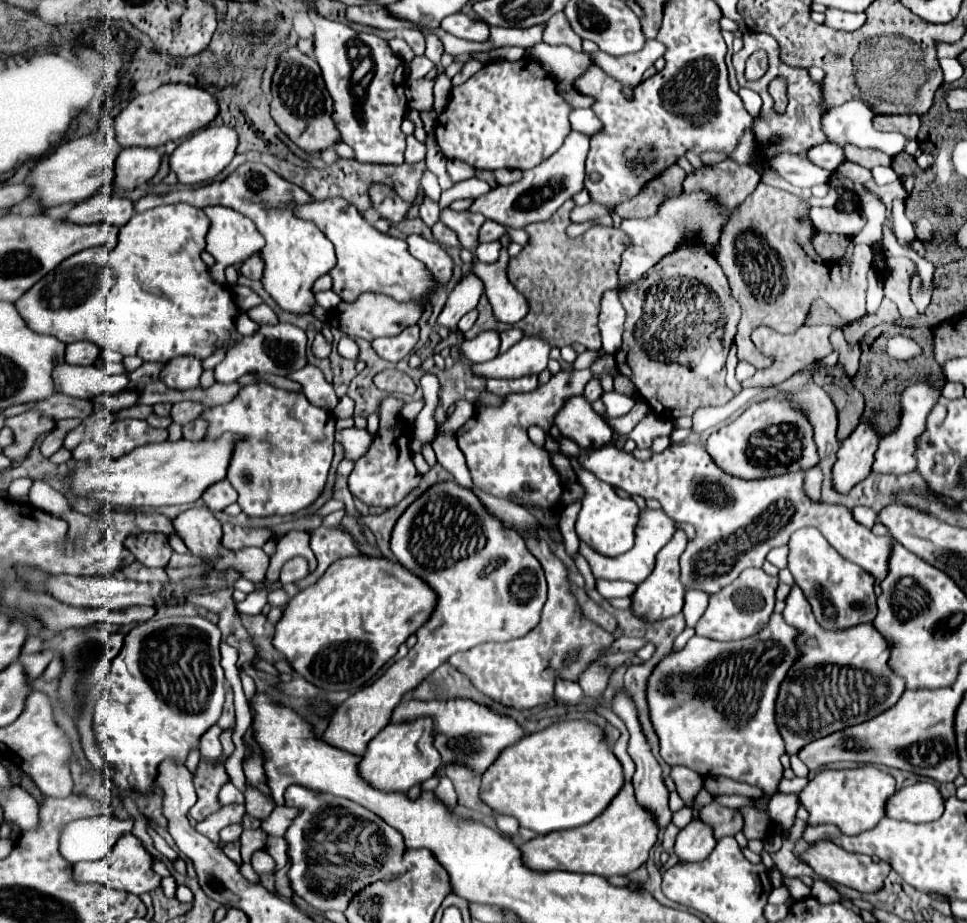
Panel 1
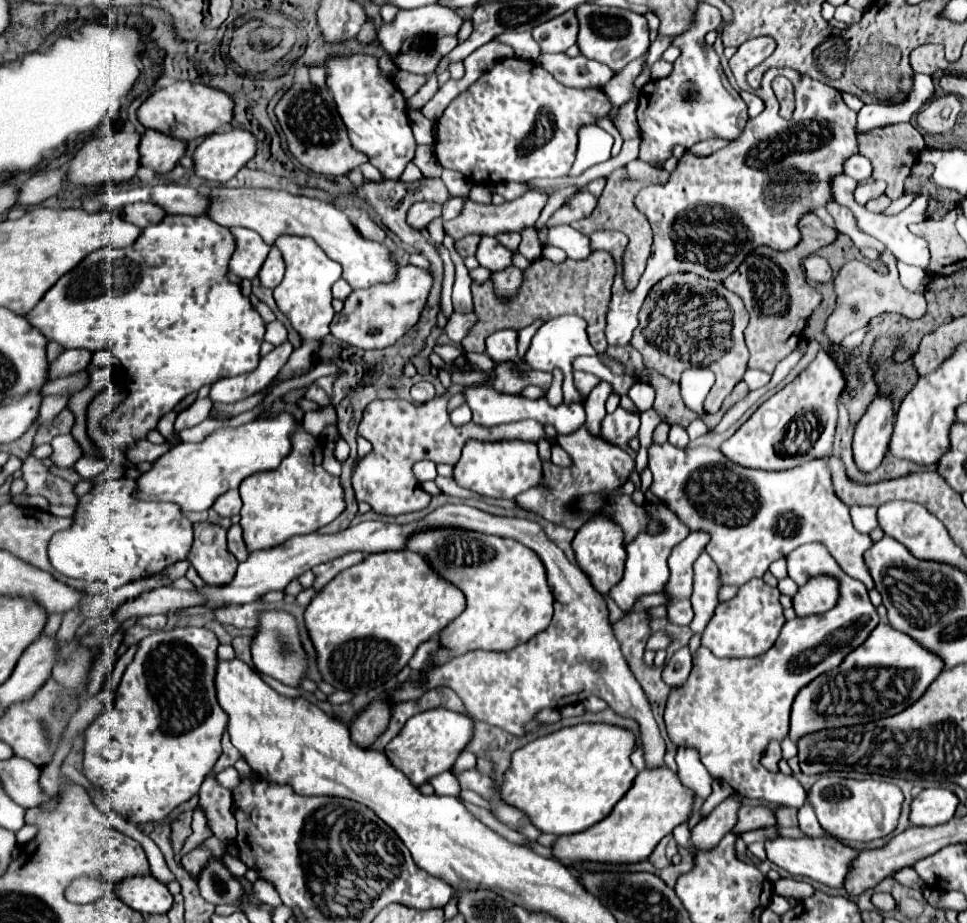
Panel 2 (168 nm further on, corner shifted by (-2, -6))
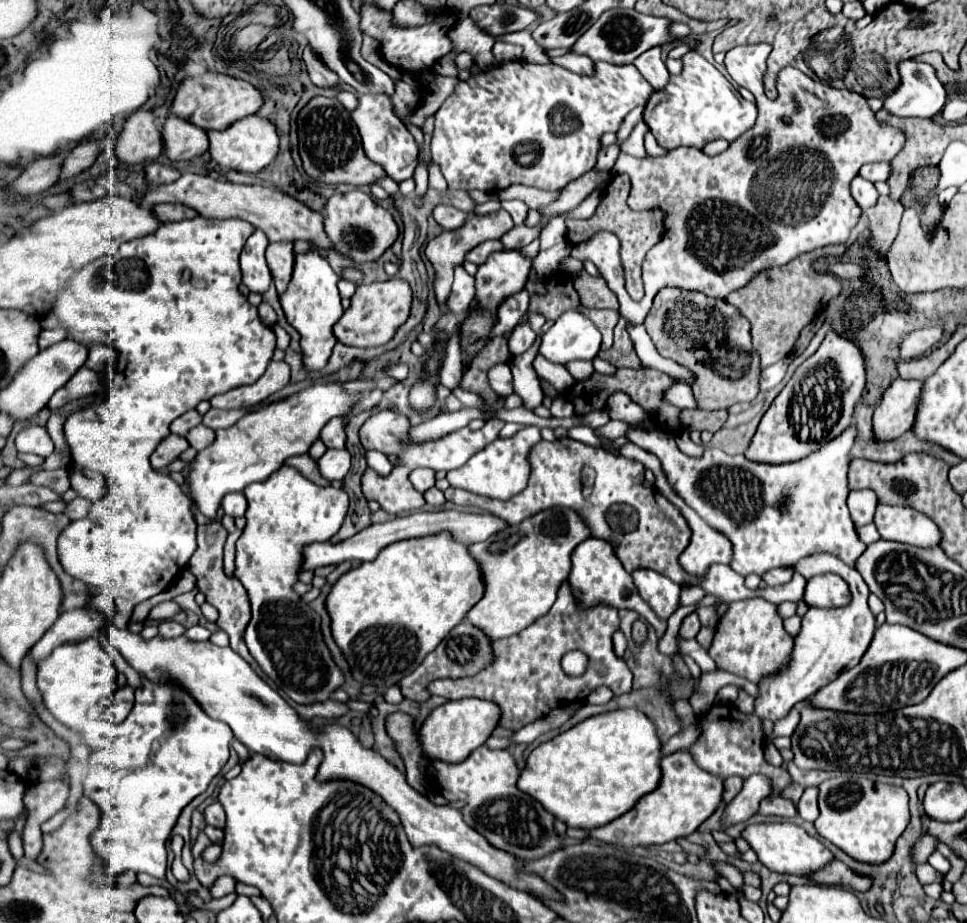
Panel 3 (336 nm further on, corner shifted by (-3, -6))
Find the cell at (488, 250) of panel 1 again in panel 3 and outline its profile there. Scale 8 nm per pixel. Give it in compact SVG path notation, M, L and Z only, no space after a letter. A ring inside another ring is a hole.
M460 323L456 327L454 335L450 337L446 361L444 361L442 371L440 371L440 381L450 391L454 391L460 385L460 379L462 379L462 357L460 357L460 341L458 341L459 326Z

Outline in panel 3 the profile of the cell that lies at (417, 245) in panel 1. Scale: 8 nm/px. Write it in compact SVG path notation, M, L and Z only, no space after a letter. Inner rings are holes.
M390 279L386 283L370 283L356 289L352 297L352 305L334 325L334 337L352 347L376 347L382 343L388 343L396 329L408 319L412 303L412 289L406 281Z

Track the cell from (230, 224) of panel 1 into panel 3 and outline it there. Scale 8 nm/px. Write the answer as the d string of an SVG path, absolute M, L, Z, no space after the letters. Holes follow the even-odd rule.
M256 229L244 249L242 249L242 255L240 255L240 267L242 267L242 283L254 291L254 293L260 293L264 295L264 291L268 291L270 283L272 283L272 275L270 275L270 269L268 269L268 263L266 263L266 247L268 247L268 239L266 235Z

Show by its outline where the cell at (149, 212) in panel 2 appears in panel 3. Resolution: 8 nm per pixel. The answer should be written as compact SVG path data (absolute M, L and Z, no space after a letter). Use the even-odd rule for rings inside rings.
M162 203L162 205L156 205L156 207L154 207L154 213L156 213L156 217L158 217L162 223L168 223L168 221L182 221L182 219L192 219L192 217L198 215L198 213L192 211L190 207L176 205L176 203Z

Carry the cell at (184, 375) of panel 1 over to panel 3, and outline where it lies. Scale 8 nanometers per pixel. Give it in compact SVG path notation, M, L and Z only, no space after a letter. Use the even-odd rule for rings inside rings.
M192 409L192 411L184 413L182 417L178 417L178 419L174 421L172 427L170 427L170 431L176 433L176 435L180 435L180 437L186 437L186 433L188 433L192 427L200 425L200 423L202 423L202 415Z

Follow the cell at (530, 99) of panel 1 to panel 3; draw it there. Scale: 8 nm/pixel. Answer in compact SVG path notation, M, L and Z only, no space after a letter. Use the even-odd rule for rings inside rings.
M508 61L502 63L490 71L482 71L474 77L470 77L468 81L462 81L456 85L454 93L442 103L442 107L434 113L434 135L432 135L432 159L434 163L438 163L448 189L462 189L462 191L472 191L472 189L480 189L486 193L496 193L502 191L514 183L520 185L528 185L528 187L538 187L538 189L546 189L546 191L556 191L566 187L570 181L578 179L580 175L588 173L594 169L596 165L596 157L600 151L600 137L608 131L618 131L618 127L622 125L624 117L638 105L646 105L650 95L652 95L652 85L642 77L642 73L636 69L636 65L612 65L612 63L604 63L598 61L594 65L594 75L576 75L560 65L548 63L548 65L534 65L534 63L526 63L526 61Z

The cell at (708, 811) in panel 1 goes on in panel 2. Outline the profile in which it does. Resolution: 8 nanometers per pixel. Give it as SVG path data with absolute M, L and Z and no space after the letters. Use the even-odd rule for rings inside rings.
M741 807L737 815L737 825L733 827L733 833L741 835L751 829L761 829L767 825L777 825L775 811L769 811L765 807Z

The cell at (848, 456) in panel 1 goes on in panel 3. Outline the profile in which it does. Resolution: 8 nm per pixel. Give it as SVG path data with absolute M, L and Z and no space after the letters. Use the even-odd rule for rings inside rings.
M896 379L884 393L882 403L874 411L874 433L878 439L888 441L896 439L908 429L912 429L912 423L916 421L916 403L920 403L920 387L924 381L918 379Z

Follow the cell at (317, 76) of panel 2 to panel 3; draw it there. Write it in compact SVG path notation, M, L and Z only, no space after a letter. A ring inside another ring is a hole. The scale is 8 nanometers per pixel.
M338 91L337 100L348 112L352 112L358 105L357 95L348 91Z

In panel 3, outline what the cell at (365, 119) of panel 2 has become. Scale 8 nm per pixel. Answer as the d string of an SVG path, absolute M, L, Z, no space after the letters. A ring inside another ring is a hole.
M362 95L358 109L352 113L352 121L358 125L362 145L366 155L384 167L386 175L396 183L410 179L418 165L418 145L414 137L408 133L404 123L394 115L394 105L388 95Z

